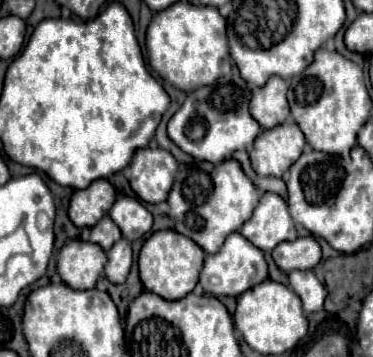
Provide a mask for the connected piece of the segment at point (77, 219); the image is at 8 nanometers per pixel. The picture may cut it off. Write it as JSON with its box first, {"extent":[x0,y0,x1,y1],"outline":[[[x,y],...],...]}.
{"extent":[69,179,115,227],"outline":[[[107,179],[93,181],[87,189],[75,191],[69,203],[69,219],[75,227],[91,227],[115,203],[115,189]]]}

